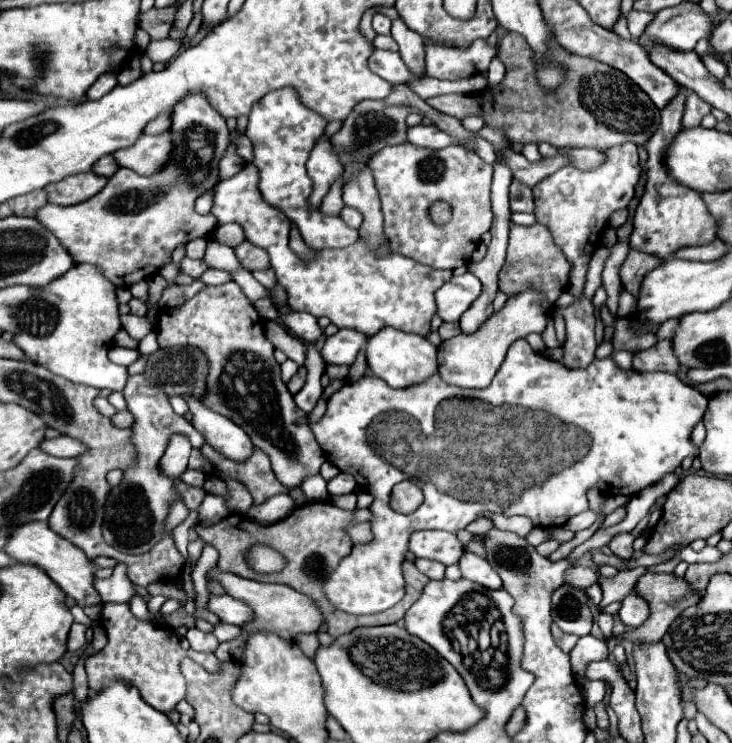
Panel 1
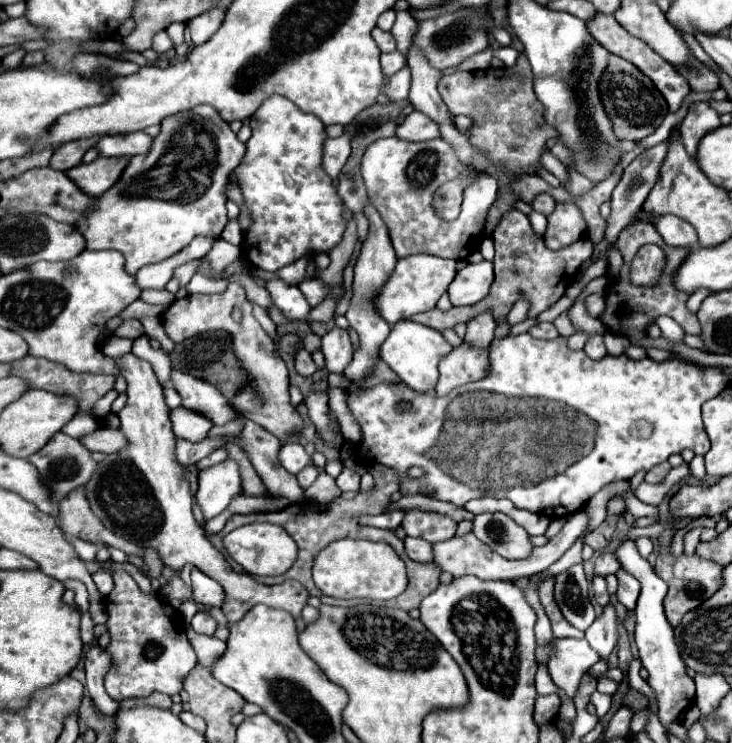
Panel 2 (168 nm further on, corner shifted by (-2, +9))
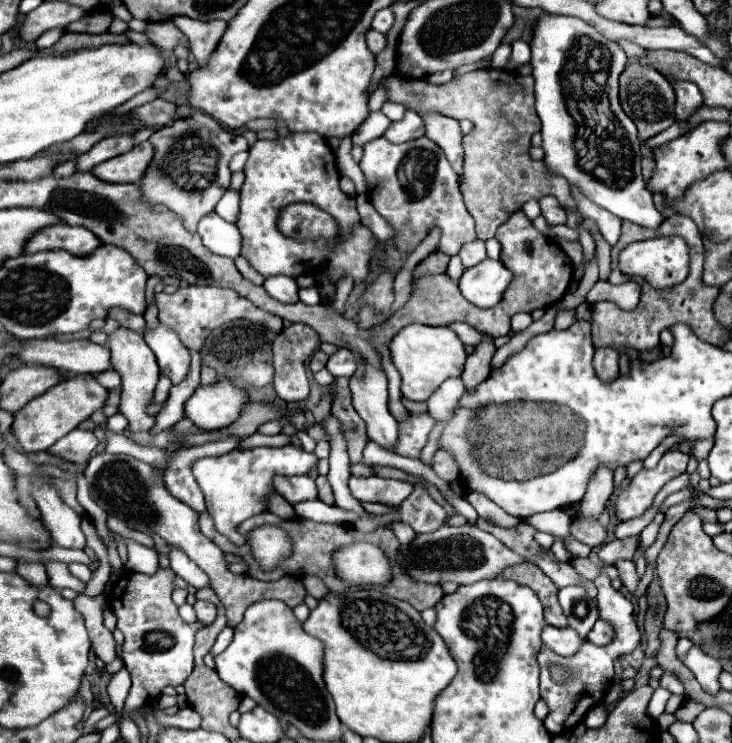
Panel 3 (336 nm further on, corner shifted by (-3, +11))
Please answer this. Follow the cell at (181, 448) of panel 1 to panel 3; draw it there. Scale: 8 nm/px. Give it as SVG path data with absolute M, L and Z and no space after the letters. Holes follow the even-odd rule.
M218 381L210 387L198 387L186 401L184 417L198 429L222 429L230 425L246 407L248 397L242 389L236 389L230 381Z

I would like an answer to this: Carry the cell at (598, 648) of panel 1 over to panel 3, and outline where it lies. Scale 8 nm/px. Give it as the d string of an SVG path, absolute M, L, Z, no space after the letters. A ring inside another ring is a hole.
M598 619L598 621L594 623L594 627L592 627L592 631L588 633L586 639L588 639L590 643L598 645L598 647L604 647L604 645L612 643L612 639L614 639L614 627L608 625L608 621Z

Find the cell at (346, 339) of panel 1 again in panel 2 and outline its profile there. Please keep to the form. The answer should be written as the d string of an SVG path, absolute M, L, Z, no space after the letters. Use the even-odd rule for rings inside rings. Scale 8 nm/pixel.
M335 327L323 337L321 351L325 355L325 367L329 373L343 373L343 369L353 359L353 347L351 347L349 335L345 329L339 329L339 327Z

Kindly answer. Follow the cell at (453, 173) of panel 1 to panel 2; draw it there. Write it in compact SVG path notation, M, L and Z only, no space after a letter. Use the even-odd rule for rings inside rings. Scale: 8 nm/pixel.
M397 137L379 139L371 143L363 155L361 175L369 193L369 203L379 211L387 225L393 249L397 257L409 257L415 253L429 253L445 259L463 261L475 253L483 241L485 217L497 195L497 181L487 175L477 175L471 187L465 189L461 215L453 221L441 219L433 207L429 207L429 195L433 195L443 183L459 177L465 169L455 157L453 147L443 139L431 141L403 141Z

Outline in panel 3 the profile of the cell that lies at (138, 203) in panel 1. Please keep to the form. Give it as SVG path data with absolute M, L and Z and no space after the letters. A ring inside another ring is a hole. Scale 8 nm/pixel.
M196 111L186 119L174 119L172 125L158 129L148 141L154 149L154 157L140 179L142 201L168 207L182 219L186 231L196 233L200 219L214 211L230 185L230 157L238 151L248 151L248 141L240 133L224 129L216 119L202 111Z

